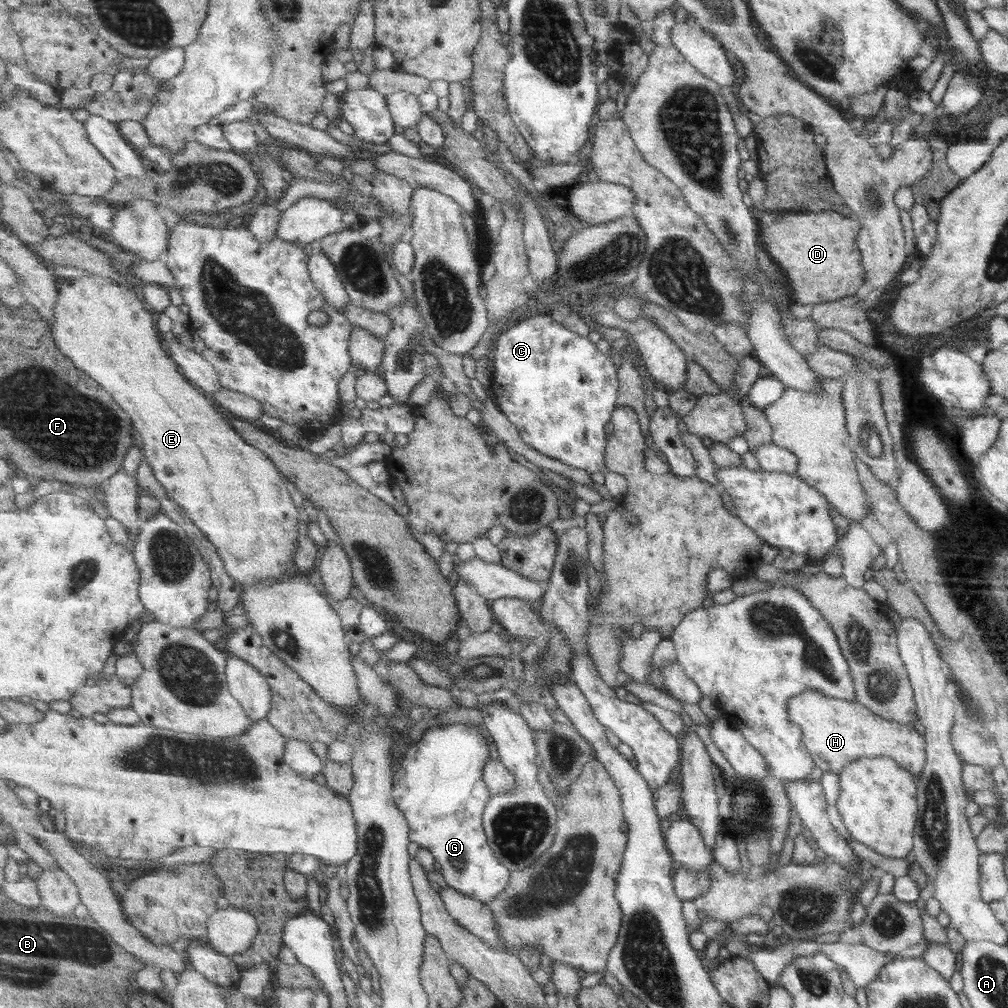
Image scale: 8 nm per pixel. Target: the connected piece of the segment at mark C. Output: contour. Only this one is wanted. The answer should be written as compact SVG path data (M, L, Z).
M551 314L513 322L494 342L494 360L488 381L492 397L507 418L518 428L523 440L567 466L587 472L606 472L607 424L618 407L620 382L618 363L603 354L595 343L556 322Z

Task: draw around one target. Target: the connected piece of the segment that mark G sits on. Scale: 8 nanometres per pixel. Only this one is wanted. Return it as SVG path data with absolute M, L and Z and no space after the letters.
M469 722L433 726L405 752L404 759L394 774L395 803L410 824L410 839L420 848L426 848L432 853L437 869L449 886L484 903L499 896L511 878L510 868L495 856L483 822L483 815L493 796L483 778L484 768L489 761L489 744L474 724Z

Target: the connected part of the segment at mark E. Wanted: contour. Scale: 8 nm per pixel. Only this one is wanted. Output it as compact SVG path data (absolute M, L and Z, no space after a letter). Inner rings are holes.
M85 275L77 278L68 278L60 280L58 285L59 296L54 306L55 322L52 330L55 341L59 345L59 349L66 354L77 368L83 369L93 380L102 384L113 396L115 402L129 414L133 419L134 428L140 433L144 442L144 456L146 461L155 473L156 480L165 487L169 498L180 504L187 513L187 516L203 531L207 538L217 547L220 557L223 559L226 571L239 583L256 583L261 581L276 581L285 575L293 575L299 569L295 564L295 555L298 554L299 548L299 516L301 513L297 510L297 506L293 504L293 498L285 486L285 480L280 470L269 460L262 449L255 448L255 445L249 446L241 434L235 432L234 426L231 426L225 420L226 409L215 402L210 396L204 394L201 389L194 385L181 371L180 366L167 356L155 324L153 324L153 316L151 312L145 308L145 304L137 298L135 292L129 290L126 285L120 285L112 281L110 278L100 277L99 275Z

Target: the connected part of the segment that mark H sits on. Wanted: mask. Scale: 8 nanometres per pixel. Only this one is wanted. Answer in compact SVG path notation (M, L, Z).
M807 691L791 698L787 703L787 718L789 723L793 723L801 729L801 741L807 754L812 758L814 766L821 771L832 772L839 775L841 769L852 760L861 757L888 756L900 769L905 769L911 773L913 779L917 779L924 765L924 746L923 736L919 736L912 725L901 725L893 723L880 716L871 713L867 708L857 702L836 700L823 696L819 692Z

